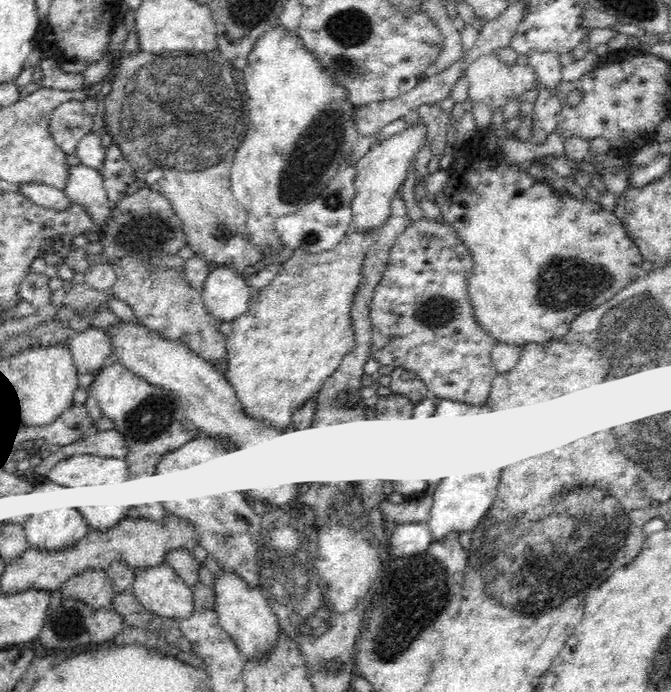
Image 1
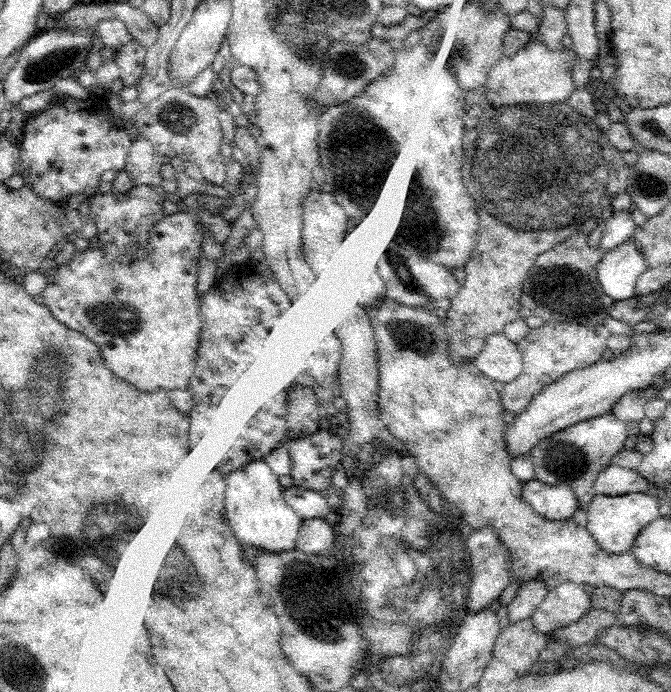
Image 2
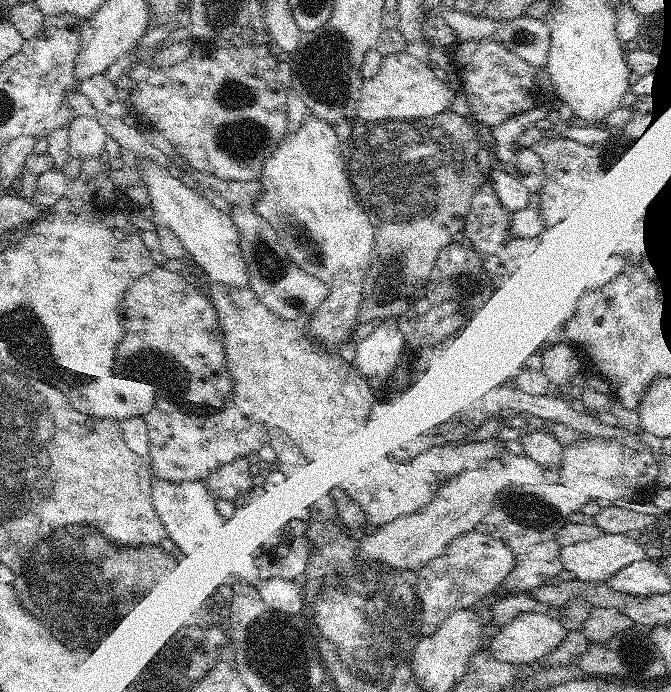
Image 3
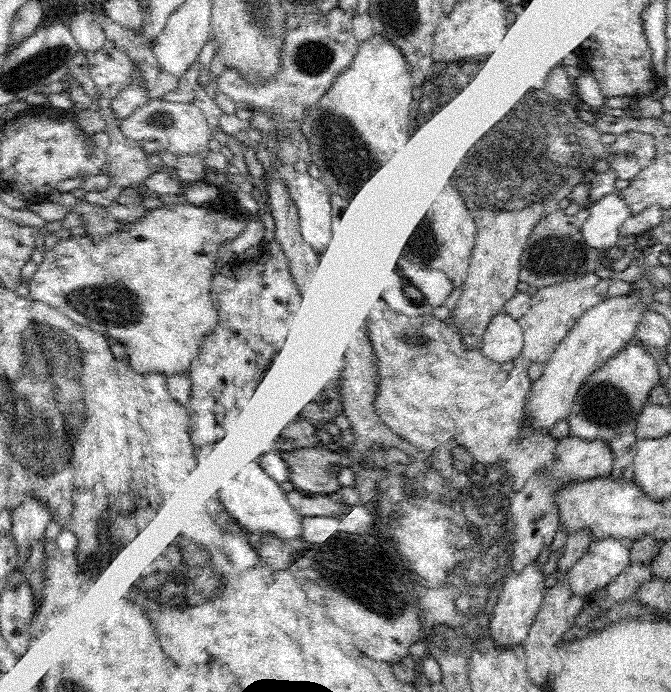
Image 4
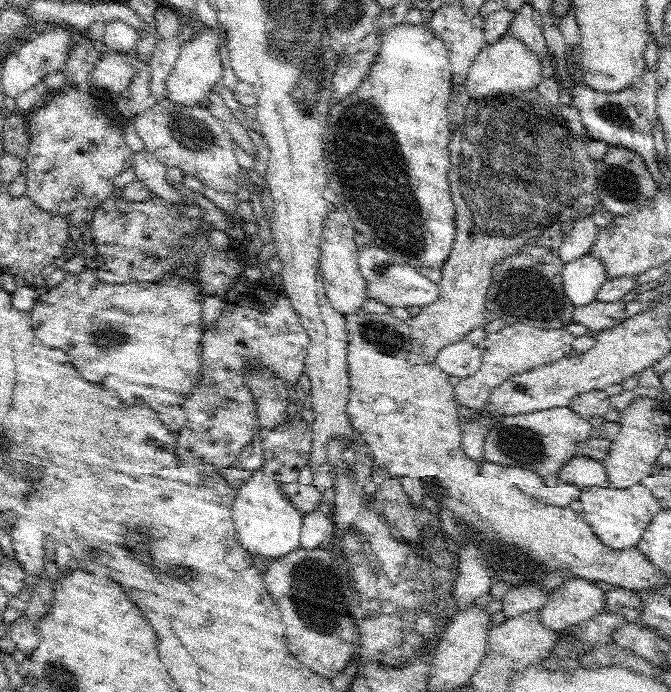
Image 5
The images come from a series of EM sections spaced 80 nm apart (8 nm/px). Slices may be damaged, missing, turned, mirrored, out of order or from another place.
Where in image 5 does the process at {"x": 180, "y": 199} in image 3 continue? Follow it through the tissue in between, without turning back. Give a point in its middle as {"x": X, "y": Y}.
{"x": 346, "y": 290}

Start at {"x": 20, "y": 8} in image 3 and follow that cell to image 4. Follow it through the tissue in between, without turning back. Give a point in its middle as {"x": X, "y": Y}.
{"x": 128, "y": 11}

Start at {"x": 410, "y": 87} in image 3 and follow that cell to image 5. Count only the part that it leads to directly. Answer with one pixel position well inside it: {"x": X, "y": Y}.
{"x": 509, "y": 66}

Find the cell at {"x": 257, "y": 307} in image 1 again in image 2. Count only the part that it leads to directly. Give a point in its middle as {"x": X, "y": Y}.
{"x": 450, "y": 415}

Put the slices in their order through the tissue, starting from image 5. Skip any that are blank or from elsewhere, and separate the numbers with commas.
5, 2, 4, 1, 3

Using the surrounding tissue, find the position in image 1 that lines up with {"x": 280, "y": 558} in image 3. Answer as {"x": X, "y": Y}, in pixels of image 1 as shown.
{"x": 403, "y": 503}

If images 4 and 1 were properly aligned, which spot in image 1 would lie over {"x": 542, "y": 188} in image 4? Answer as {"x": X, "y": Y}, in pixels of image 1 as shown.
{"x": 156, "y": 157}

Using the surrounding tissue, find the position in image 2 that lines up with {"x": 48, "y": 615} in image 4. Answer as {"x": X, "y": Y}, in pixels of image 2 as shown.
{"x": 13, "y": 582}

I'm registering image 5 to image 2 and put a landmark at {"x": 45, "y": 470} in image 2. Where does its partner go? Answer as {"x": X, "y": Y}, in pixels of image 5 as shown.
{"x": 55, "y": 478}

